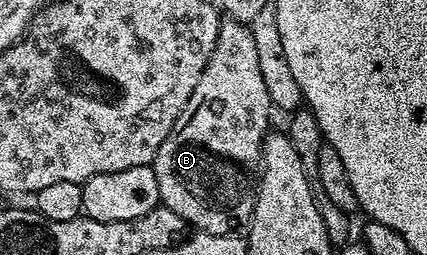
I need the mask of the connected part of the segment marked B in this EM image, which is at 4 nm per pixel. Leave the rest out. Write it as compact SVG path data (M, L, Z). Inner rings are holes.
M220 20L217 43L205 71L153 162L162 205L177 211L200 233L246 234L255 210L257 170L271 113L273 106L261 79L253 35L242 21Z

